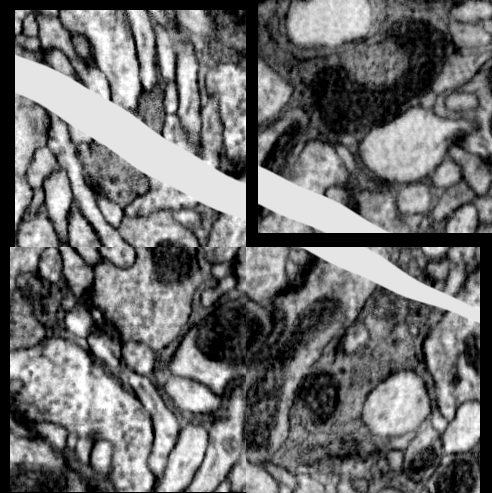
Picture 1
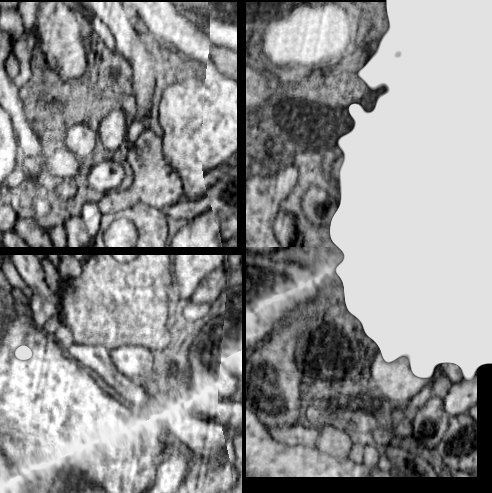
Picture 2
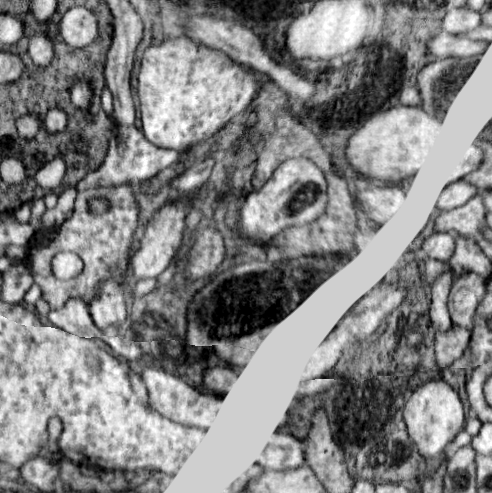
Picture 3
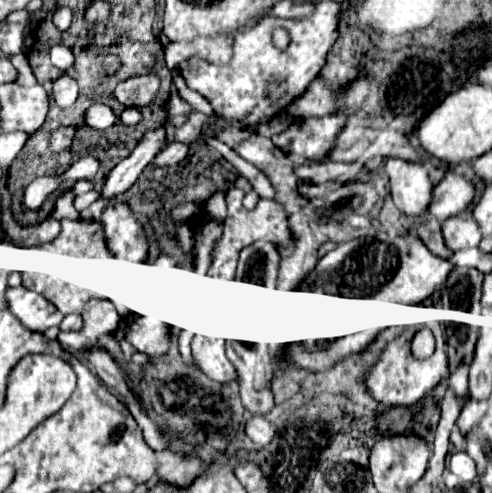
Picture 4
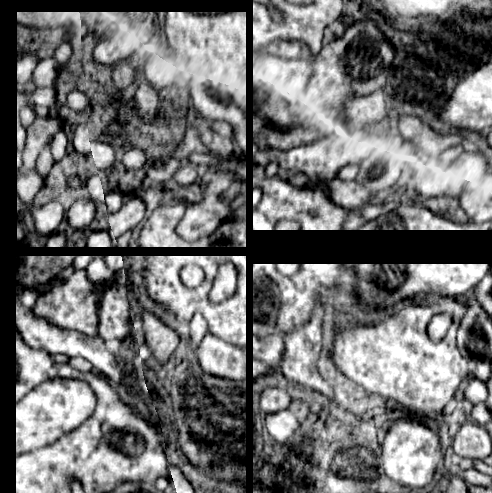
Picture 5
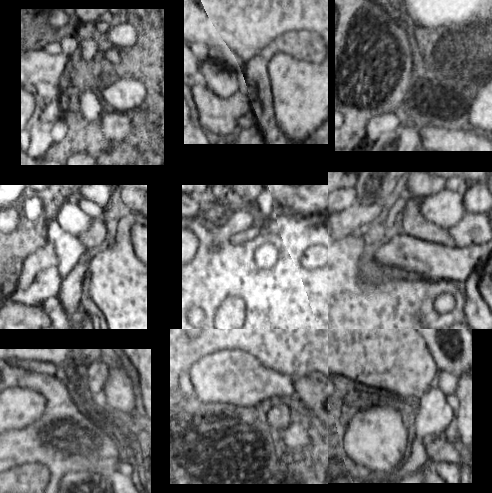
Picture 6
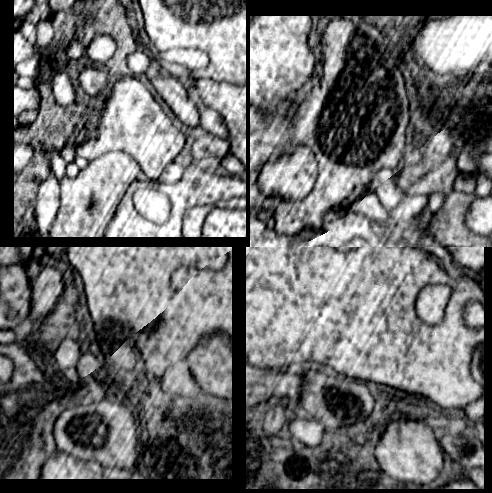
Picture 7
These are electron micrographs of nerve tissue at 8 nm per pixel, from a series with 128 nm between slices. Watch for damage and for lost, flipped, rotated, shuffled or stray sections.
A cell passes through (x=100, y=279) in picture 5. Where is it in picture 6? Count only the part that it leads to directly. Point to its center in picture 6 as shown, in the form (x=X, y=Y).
(x=48, y=282)

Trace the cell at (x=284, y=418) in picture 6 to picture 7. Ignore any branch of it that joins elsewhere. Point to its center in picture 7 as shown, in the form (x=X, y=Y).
(x=276, y=418)

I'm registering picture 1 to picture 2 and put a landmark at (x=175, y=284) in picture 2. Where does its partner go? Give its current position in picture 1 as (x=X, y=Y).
(x=188, y=276)

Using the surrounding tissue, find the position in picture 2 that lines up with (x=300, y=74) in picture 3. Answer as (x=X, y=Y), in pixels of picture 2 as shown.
(x=303, y=78)

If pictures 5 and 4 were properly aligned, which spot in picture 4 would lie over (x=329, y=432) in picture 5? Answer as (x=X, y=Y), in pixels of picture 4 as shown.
(x=317, y=452)

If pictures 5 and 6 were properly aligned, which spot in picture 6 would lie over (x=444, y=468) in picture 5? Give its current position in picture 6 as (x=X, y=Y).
(x=409, y=444)

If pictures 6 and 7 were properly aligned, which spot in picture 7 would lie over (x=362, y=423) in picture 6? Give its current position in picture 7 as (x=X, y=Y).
(x=393, y=428)

